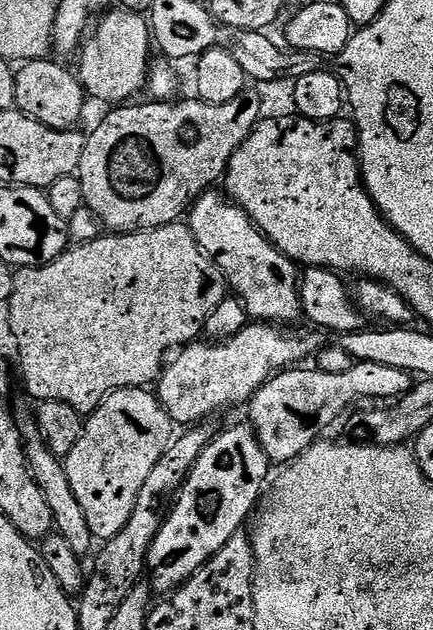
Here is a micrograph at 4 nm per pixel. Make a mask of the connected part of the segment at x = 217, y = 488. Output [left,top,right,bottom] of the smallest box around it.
[147,426,269,594]

